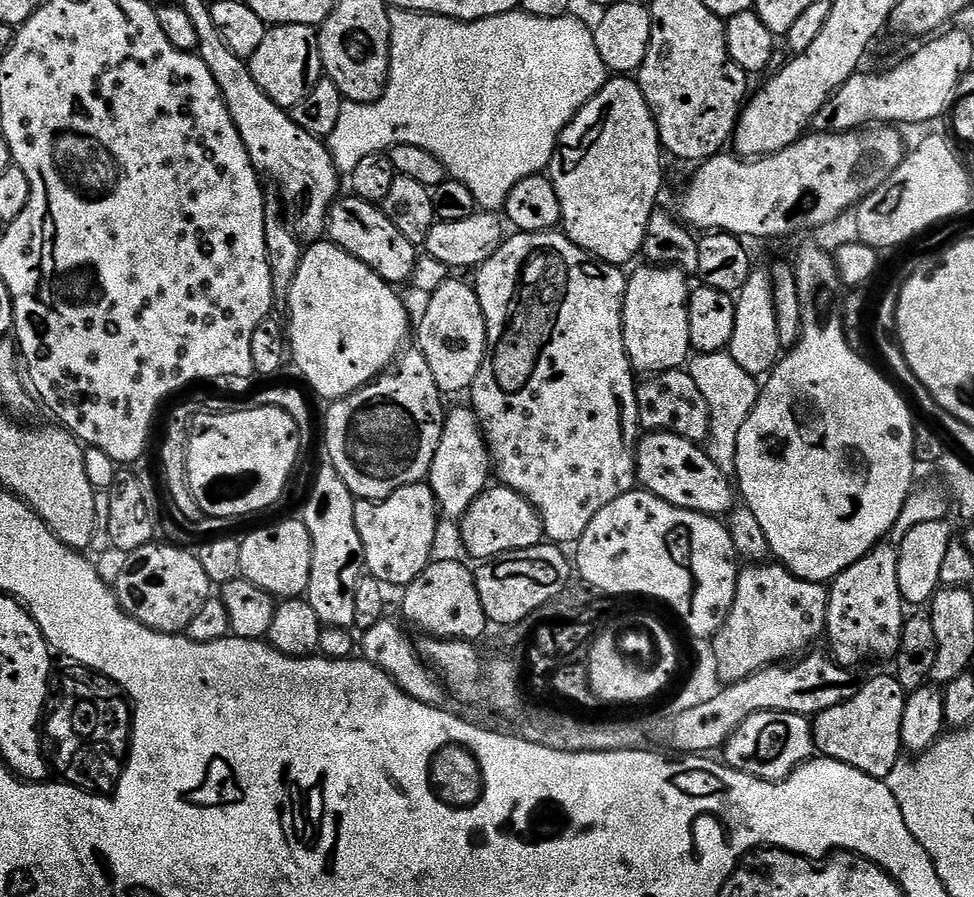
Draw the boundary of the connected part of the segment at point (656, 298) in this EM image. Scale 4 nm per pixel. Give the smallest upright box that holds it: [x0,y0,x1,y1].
[624,266,692,374]

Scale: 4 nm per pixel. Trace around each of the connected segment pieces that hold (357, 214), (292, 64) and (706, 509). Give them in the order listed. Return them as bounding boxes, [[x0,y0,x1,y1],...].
[[327,195,418,286],[247,24,322,110],[634,432,734,518]]

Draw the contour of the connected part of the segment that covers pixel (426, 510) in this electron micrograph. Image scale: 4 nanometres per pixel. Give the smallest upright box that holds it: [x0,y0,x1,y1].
[354,482,442,586]

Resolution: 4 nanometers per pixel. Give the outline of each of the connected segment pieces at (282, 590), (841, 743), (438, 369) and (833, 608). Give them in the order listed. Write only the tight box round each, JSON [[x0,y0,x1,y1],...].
[[240,519,312,598],[812,675,906,781],[414,278,488,393],[826,542,906,670]]

